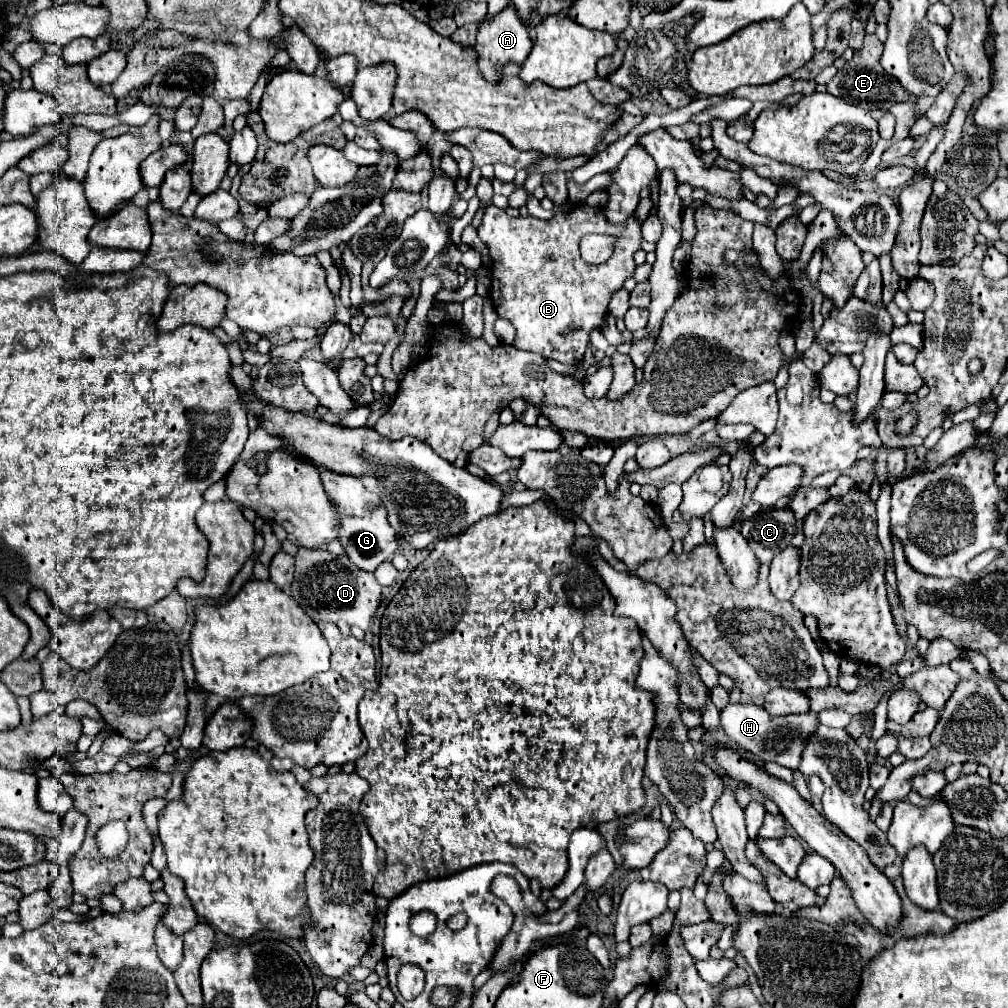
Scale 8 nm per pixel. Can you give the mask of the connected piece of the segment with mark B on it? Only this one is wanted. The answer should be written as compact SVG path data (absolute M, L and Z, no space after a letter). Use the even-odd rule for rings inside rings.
M490 204L484 210L484 218L478 226L480 240L488 246L492 258L492 288L490 296L496 306L500 318L506 318L516 328L514 346L520 350L536 352L544 358L558 360L566 366L574 366L582 360L588 344L590 344L590 330L604 324L608 316L608 302L614 290L622 288L624 280L634 274L634 252L640 250L642 234L640 224L630 218L624 226L610 224L600 206L592 208L588 204L580 204L570 208L566 214L556 214L552 220L540 220L534 216L518 216L510 218L504 210ZM584 234L608 234L616 238L614 254L602 264L588 264L580 258L578 244Z

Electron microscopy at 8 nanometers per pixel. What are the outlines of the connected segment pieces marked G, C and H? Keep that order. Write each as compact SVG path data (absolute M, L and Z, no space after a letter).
M318 468L322 484L340 514L340 542L348 552L348 558L362 570L374 572L384 560L392 560L398 550L396 532L388 524L388 512L378 494L372 494L364 488L362 480L354 476L342 476L338 472L330 472L326 468Z
M772 508L754 514L742 522L742 536L754 550L762 564L770 564L776 554L780 554L798 530L798 522L788 508Z
M728 704L720 714L720 722L732 746L752 752L764 762L772 760L792 770L796 770L800 764L802 748L806 748L806 736L810 736L810 732L814 732L814 728L818 728L820 724L818 714L812 710L804 714L770 716L762 706L752 704Z

